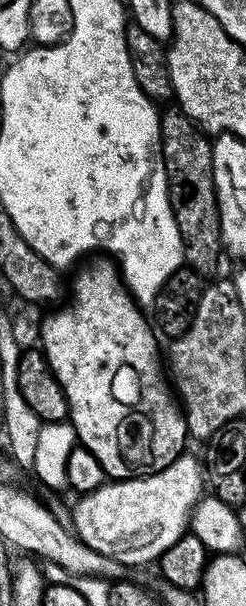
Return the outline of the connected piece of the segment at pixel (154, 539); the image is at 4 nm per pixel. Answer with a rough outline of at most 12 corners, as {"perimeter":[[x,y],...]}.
{"perimeter":[[188,456],[79,498],[75,536],[126,567],[159,562],[205,488]]}

